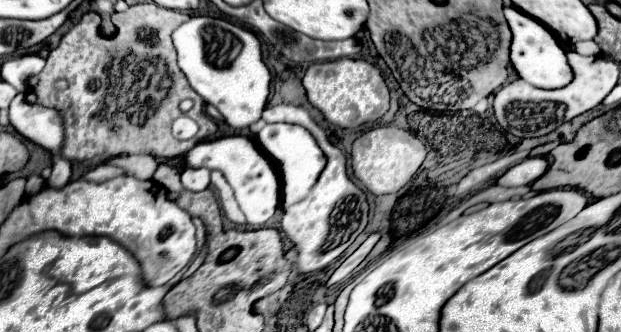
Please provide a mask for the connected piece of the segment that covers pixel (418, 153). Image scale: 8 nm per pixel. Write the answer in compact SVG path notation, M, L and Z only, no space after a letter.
M382 125L360 135L352 145L352 169L354 177L374 195L386 195L400 191L420 169L426 159L424 143L412 133L392 125Z

